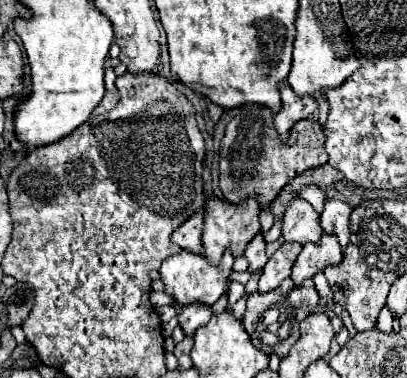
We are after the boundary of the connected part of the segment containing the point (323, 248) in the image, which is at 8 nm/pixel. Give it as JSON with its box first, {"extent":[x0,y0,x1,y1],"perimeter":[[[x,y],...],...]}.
{"extent":[292,232,342,286],"perimeter":[[[322,232],[320,240],[316,244],[304,244],[294,268],[292,268],[292,280],[296,286],[300,286],[306,278],[312,278],[316,272],[330,264],[338,264],[342,260],[342,248],[336,244],[334,236],[328,236],[328,232]]]}

